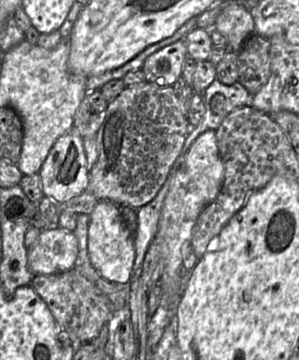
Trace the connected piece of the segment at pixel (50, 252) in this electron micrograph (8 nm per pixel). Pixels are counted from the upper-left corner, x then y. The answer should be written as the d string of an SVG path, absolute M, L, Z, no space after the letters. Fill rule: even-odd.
M60 227L41 230L33 248L27 249L27 265L31 273L51 275L74 268L78 240L72 231Z

